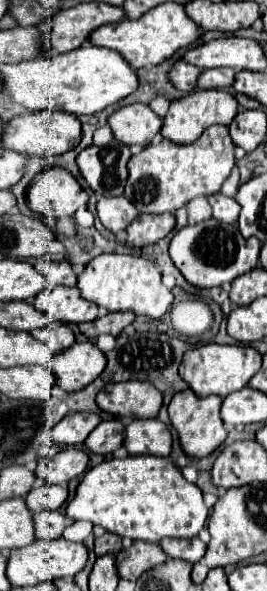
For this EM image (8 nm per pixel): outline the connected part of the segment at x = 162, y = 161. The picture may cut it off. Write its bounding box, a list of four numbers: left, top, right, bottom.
[125,125,235,213]

